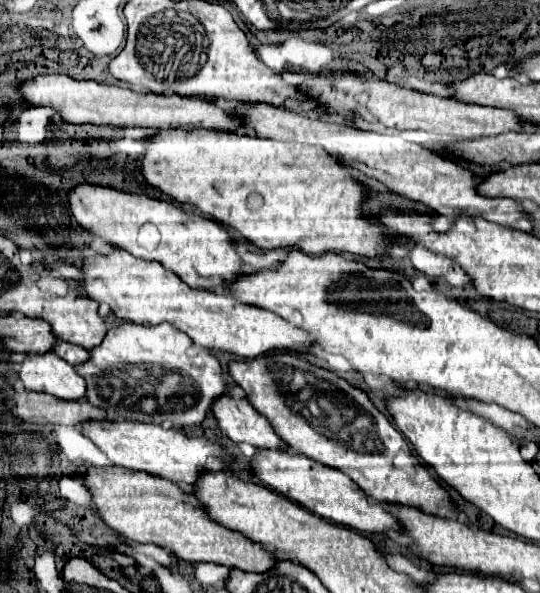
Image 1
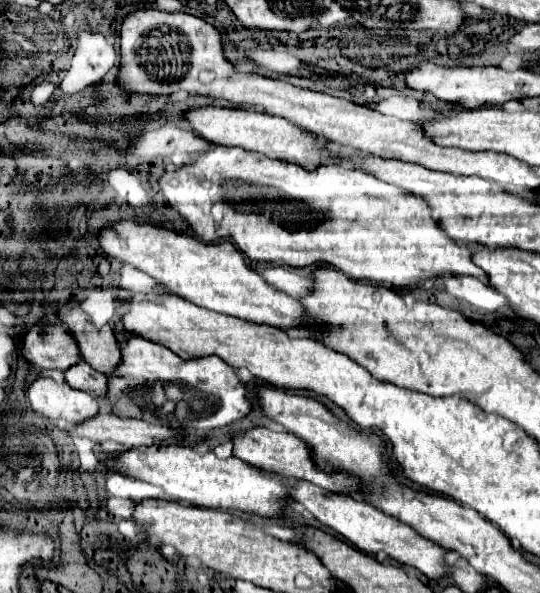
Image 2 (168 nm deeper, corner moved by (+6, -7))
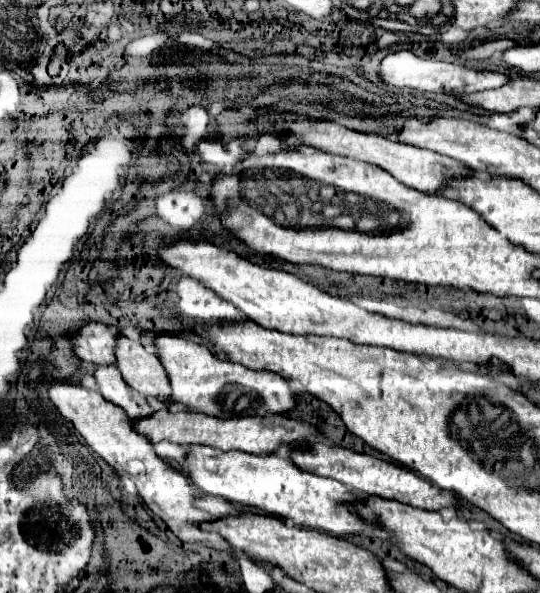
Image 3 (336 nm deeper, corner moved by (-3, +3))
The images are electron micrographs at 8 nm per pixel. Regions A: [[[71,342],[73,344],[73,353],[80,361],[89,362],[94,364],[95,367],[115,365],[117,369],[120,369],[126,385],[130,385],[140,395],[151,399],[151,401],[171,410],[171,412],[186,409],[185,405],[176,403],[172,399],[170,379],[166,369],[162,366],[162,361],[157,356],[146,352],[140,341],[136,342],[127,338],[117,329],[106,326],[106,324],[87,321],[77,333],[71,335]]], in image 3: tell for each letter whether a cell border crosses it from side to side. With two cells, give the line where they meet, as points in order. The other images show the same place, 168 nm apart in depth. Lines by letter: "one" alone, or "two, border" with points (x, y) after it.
A: two, border (119, 332), (114, 349), (115, 364)

